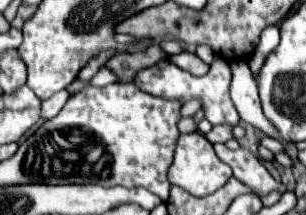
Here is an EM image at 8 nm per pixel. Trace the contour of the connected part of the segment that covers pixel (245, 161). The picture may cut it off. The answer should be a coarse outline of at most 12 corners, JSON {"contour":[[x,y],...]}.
{"contour":[[213,144],[233,176],[257,194],[287,190],[247,148]]}

